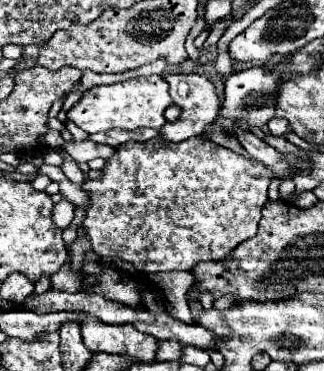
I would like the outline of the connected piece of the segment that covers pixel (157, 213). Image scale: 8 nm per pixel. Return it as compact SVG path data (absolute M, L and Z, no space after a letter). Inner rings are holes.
M194 136L194 138L178 142L178 144L162 142L158 138L152 138L148 142L126 142L118 148L118 154L108 160L108 164L104 168L104 176L100 180L88 180L82 184L92 192L92 206L86 212L84 228L92 242L92 250L96 254L100 254L102 258L120 258L124 262L130 262L138 272L154 272L156 274L156 272L172 272L172 270L192 270L198 262L226 258L230 250L234 250L240 242L244 242L256 234L256 228L260 222L260 210L268 200L270 178L274 178L274 174L270 174L270 170L266 170L266 166L262 166L260 162L248 160L224 146L218 146L210 140L202 140L200 136Z

